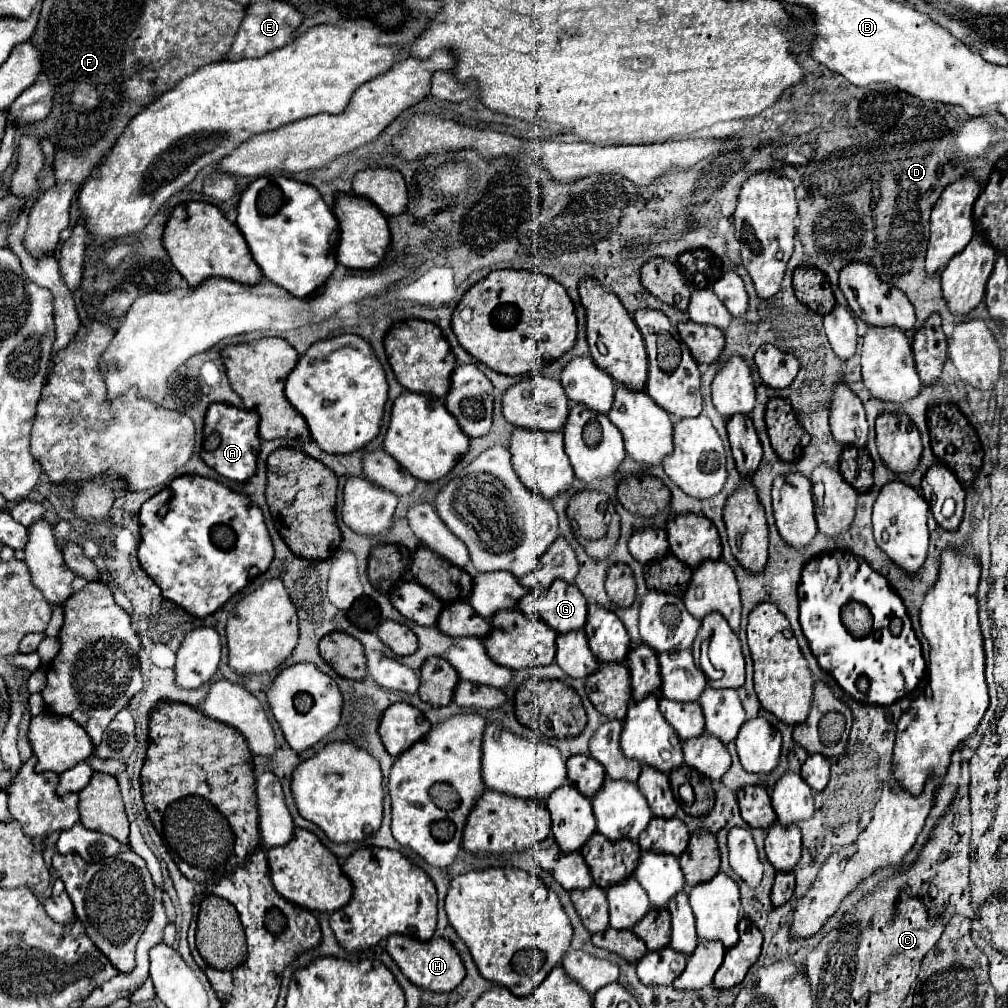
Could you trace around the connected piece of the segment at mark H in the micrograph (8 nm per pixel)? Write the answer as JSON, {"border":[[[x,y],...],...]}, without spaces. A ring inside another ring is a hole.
{"border":[[[392,934],[388,938],[386,948],[390,956],[396,960],[396,964],[400,966],[400,970],[406,974],[406,978],[410,978],[416,986],[422,986],[432,992],[454,990],[454,986],[458,986],[466,974],[462,958],[458,956],[456,948],[446,938],[432,938],[424,942],[404,934]]]}

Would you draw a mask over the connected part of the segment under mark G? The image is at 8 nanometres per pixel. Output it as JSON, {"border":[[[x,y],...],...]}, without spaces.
{"border":[[[554,580],[550,588],[528,592],[518,602],[520,610],[528,616],[542,618],[556,632],[580,630],[586,624],[588,602],[576,584]]]}

